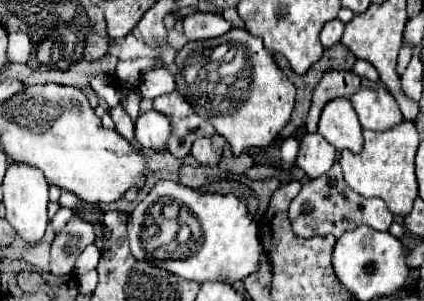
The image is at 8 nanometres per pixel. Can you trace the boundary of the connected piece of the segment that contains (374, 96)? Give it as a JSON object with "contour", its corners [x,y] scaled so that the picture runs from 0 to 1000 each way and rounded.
{"contour":[[[856,289],[828,322],[828,342],[847,382],[847,409],[856,429],[903,442],[950,402],[932,322],[903,289],[889,302]]]}

